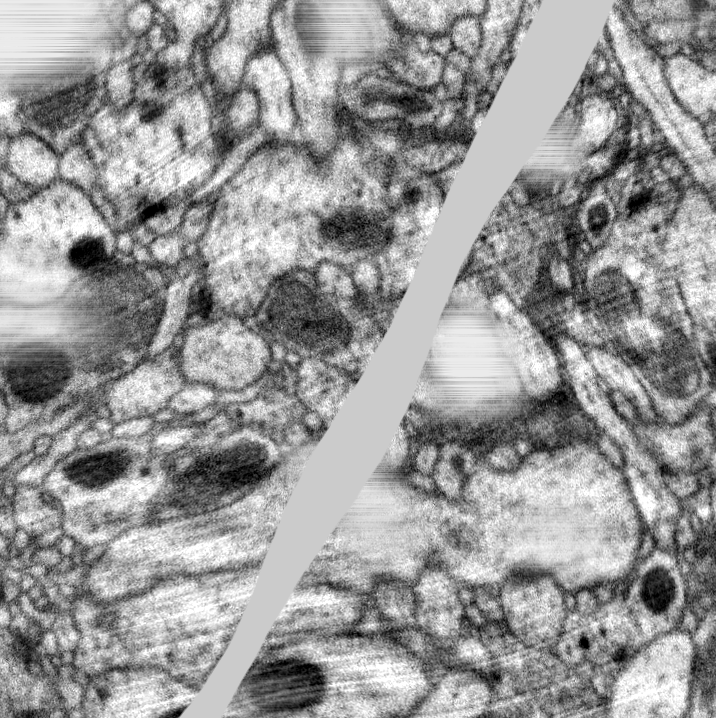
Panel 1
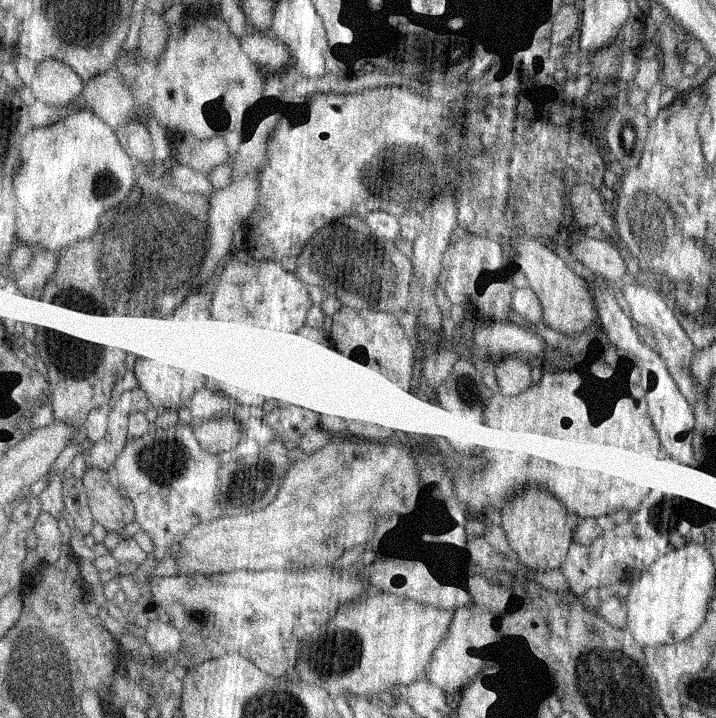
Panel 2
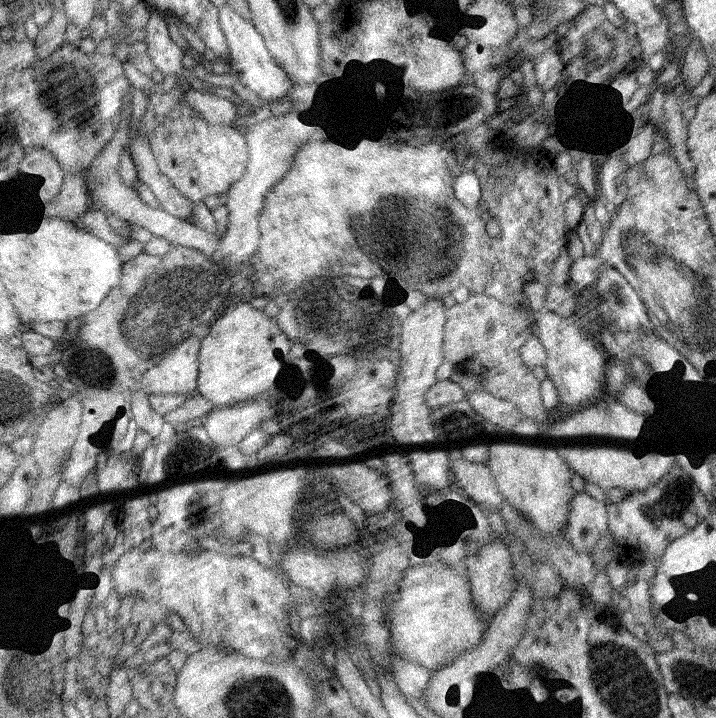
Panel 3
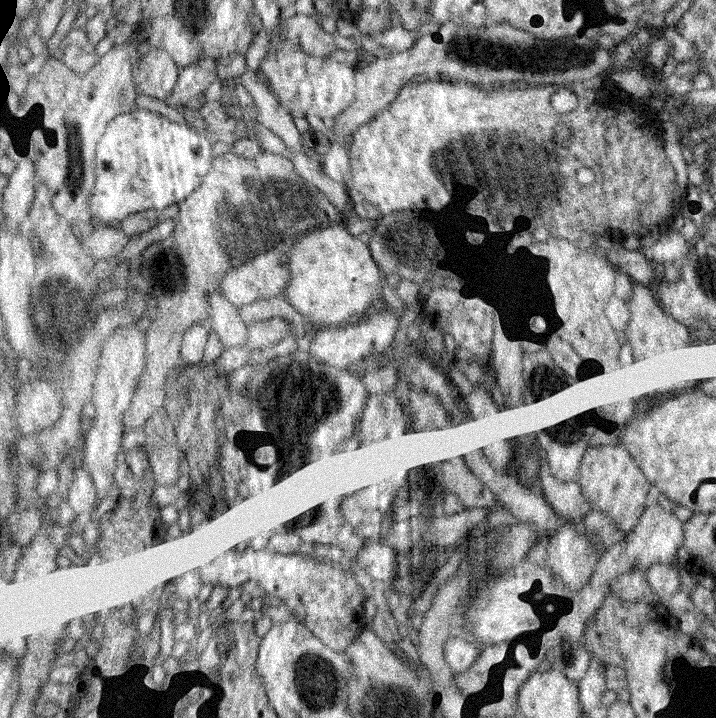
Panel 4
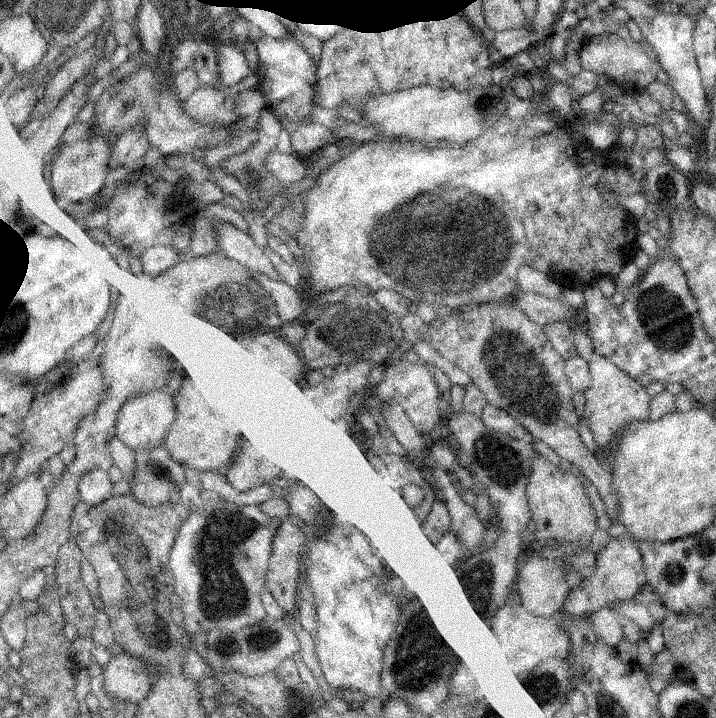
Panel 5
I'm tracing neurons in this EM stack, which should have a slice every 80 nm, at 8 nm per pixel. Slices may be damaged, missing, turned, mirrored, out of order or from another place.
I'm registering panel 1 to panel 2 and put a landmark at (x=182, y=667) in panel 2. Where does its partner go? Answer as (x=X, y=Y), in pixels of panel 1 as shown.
(x=88, y=673)

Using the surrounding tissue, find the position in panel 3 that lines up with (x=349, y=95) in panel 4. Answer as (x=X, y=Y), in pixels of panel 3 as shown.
(x=251, y=159)

